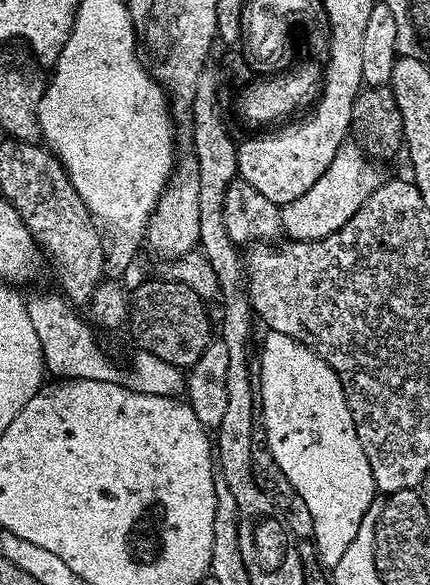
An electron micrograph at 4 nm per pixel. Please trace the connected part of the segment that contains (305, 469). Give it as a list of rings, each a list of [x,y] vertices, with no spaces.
[[[268,331],[265,336],[264,348],[260,351],[260,371],[258,367],[258,399],[265,413],[265,441],[274,457],[274,461],[278,463],[278,468],[285,473],[290,485],[294,485],[302,507],[308,510],[308,515],[312,518],[312,535],[316,538],[314,550],[317,557],[325,568],[331,569],[338,565],[338,560],[346,553],[350,541],[354,541],[354,537],[358,533],[358,525],[362,525],[362,517],[366,517],[366,509],[370,509],[370,505],[377,502],[378,492],[374,481],[374,473],[370,473],[370,461],[366,461],[366,453],[362,453],[362,441],[358,441],[358,433],[354,429],[354,421],[350,417],[350,409],[338,373],[309,344],[299,343],[294,337],[286,337],[277,331]]]

